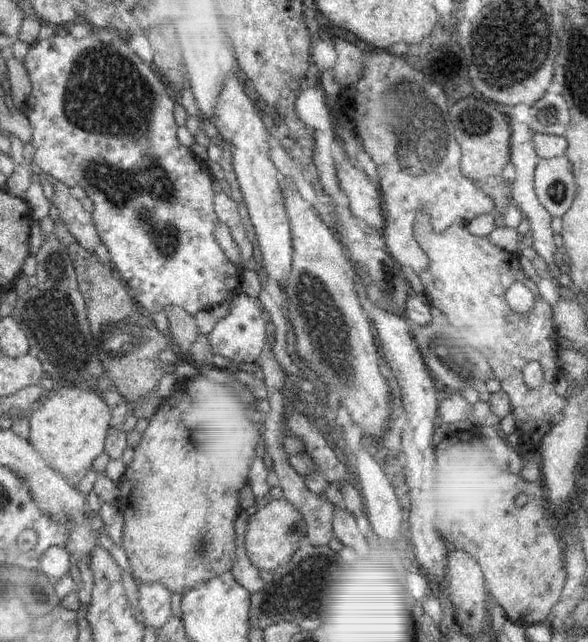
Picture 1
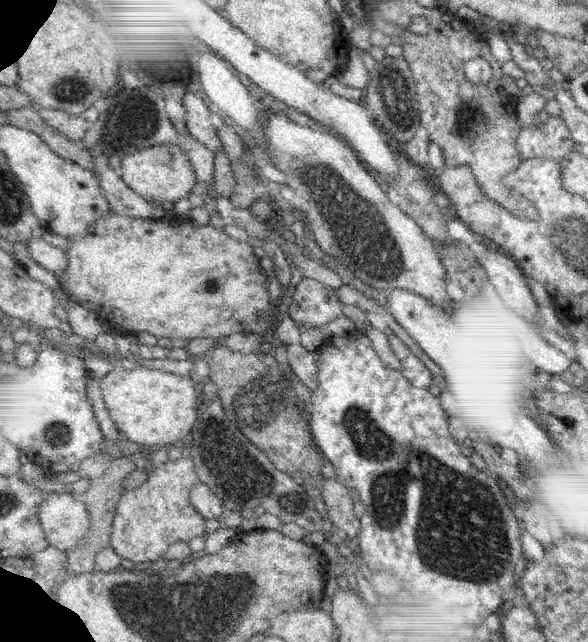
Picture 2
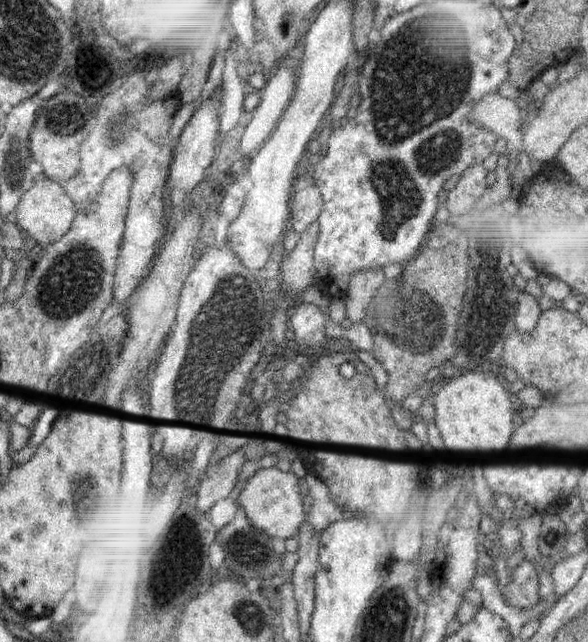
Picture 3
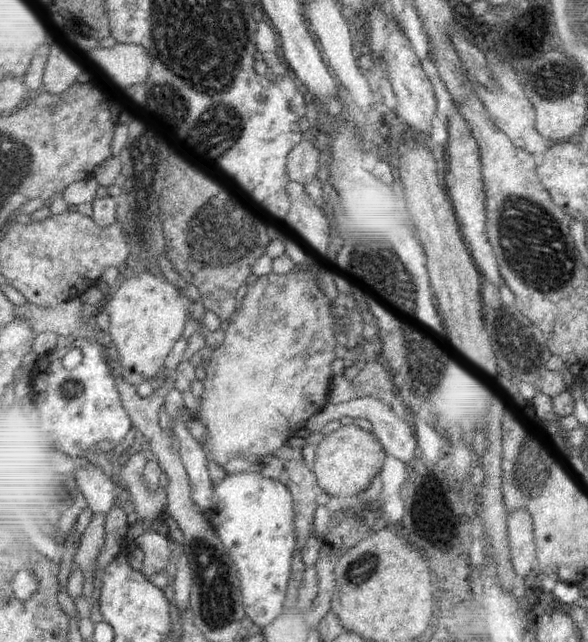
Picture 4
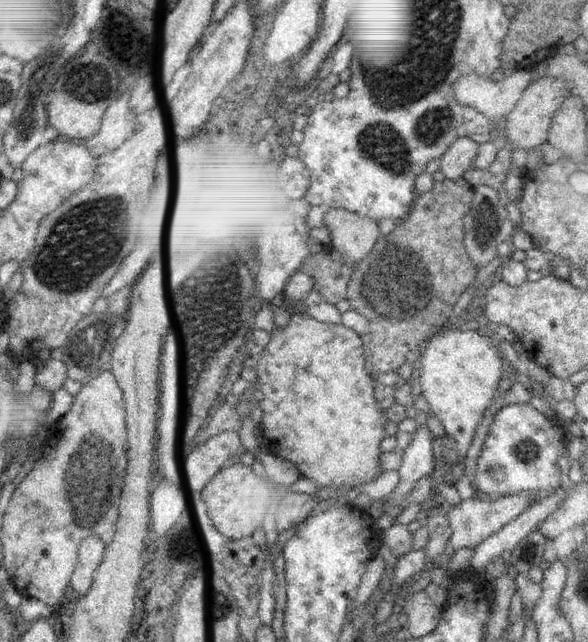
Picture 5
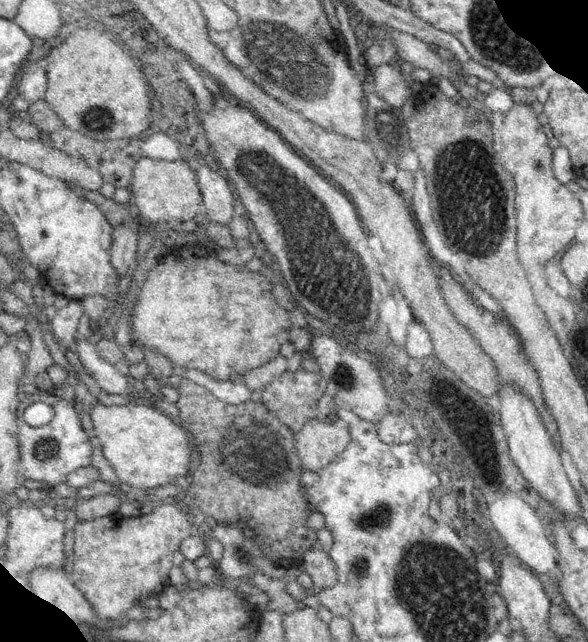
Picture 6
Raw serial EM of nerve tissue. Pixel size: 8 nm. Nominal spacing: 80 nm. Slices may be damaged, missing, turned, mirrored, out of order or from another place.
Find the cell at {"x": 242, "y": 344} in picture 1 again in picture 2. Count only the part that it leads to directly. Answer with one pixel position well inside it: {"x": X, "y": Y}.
{"x": 311, "y": 303}

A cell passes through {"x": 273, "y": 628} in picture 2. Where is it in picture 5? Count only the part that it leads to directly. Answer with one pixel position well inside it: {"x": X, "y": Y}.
{"x": 569, "y": 130}

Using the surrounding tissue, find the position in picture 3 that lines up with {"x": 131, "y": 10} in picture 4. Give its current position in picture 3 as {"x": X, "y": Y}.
{"x": 485, "y": 58}

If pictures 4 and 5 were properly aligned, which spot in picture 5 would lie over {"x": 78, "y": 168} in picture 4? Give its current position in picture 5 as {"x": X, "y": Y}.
{"x": 544, "y": 237}

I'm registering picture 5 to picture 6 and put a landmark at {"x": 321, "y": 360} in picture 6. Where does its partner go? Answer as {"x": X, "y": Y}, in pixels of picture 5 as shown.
{"x": 284, "y": 275}

